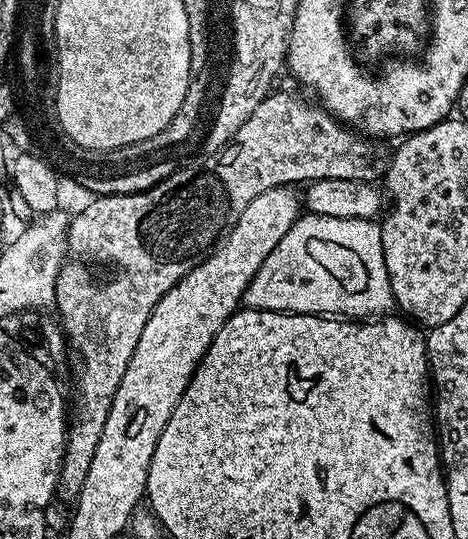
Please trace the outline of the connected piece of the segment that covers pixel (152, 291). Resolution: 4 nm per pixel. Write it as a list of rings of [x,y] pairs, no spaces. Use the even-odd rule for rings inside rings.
[[[273,90],[254,109],[253,115],[242,125],[235,139],[224,147],[213,150],[211,152],[213,155],[205,163],[200,163],[197,167],[184,167],[181,171],[174,172],[173,175],[165,174],[159,183],[153,183],[143,189],[136,189],[132,195],[98,195],[95,201],[91,203],[91,206],[83,210],[82,213],[71,216],[68,224],[67,254],[71,258],[73,255],[74,258],[81,259],[84,263],[109,263],[110,266],[116,267],[116,272],[113,273],[112,280],[109,283],[95,283],[92,280],[91,273],[82,264],[68,261],[61,267],[56,278],[54,309],[60,313],[60,315],[58,314],[58,323],[67,339],[70,375],[72,379],[76,378],[76,384],[72,387],[72,395],[70,391],[70,418],[68,419],[68,436],[64,442],[64,460],[60,466],[60,480],[56,482],[55,498],[59,502],[61,499],[62,502],[68,503],[68,505],[75,504],[76,498],[82,493],[82,485],[86,485],[86,473],[90,473],[90,461],[94,461],[94,449],[98,449],[98,441],[102,437],[102,429],[106,425],[106,417],[110,413],[110,405],[114,401],[114,393],[118,393],[118,385],[122,381],[122,376],[126,373],[126,365],[130,365],[130,357],[134,357],[134,349],[138,349],[138,337],[142,337],[142,329],[146,329],[146,321],[150,321],[150,313],[154,313],[154,305],[158,305],[158,301],[162,301],[165,293],[170,289],[174,289],[174,285],[178,285],[178,281],[182,277],[186,277],[186,273],[190,273],[190,269],[194,269],[207,255],[212,254],[216,250],[220,240],[232,232],[238,217],[242,217],[242,209],[246,209],[246,205],[250,205],[250,201],[254,201],[254,197],[258,197],[258,193],[266,193],[266,189],[297,185],[296,183],[307,185],[323,179],[329,179],[330,181],[362,181],[363,183],[375,184],[383,176],[384,172],[388,170],[390,155],[387,150],[384,152],[384,147],[380,144],[383,142],[345,125],[336,116],[324,110],[323,106],[317,105],[315,102],[312,103],[307,103],[306,100],[299,99],[298,96],[291,95],[288,91]]]

